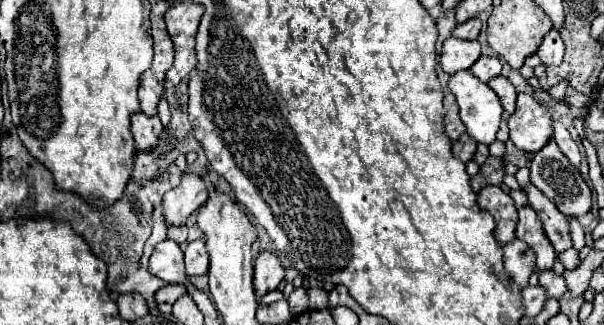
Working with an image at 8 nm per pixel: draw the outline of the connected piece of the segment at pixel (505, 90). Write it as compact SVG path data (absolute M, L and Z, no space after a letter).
M502 75L490 79L488 85L500 97L500 103L504 107L504 117L512 115L514 113L514 103L516 103L516 89L514 89L514 85L506 77L502 77Z

